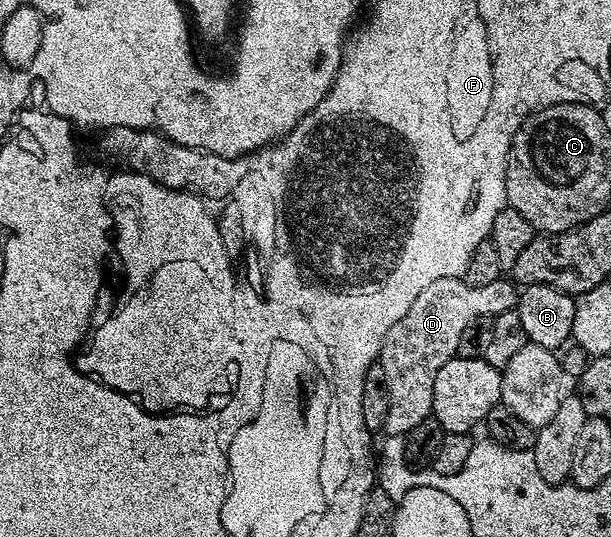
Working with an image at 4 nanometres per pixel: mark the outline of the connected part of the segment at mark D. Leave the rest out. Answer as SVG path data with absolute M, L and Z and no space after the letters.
M457 276L437 278L413 298L413 306L405 310L401 319L389 326L377 361L385 370L389 390L389 414L385 418L387 436L406 437L413 426L421 426L421 422L431 416L437 370L455 357L457 342L461 342L465 326L482 316L492 317L514 309L517 288L506 279L489 282L489 286L469 286L466 280Z

